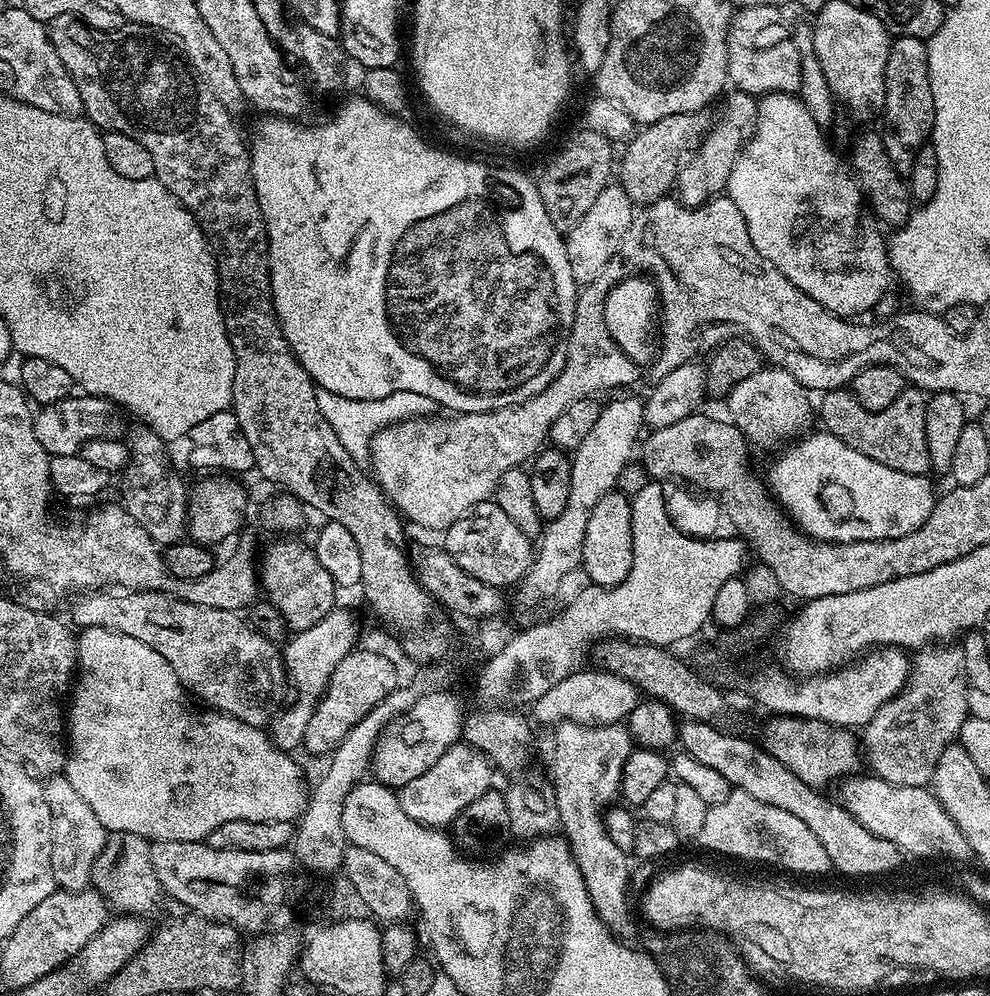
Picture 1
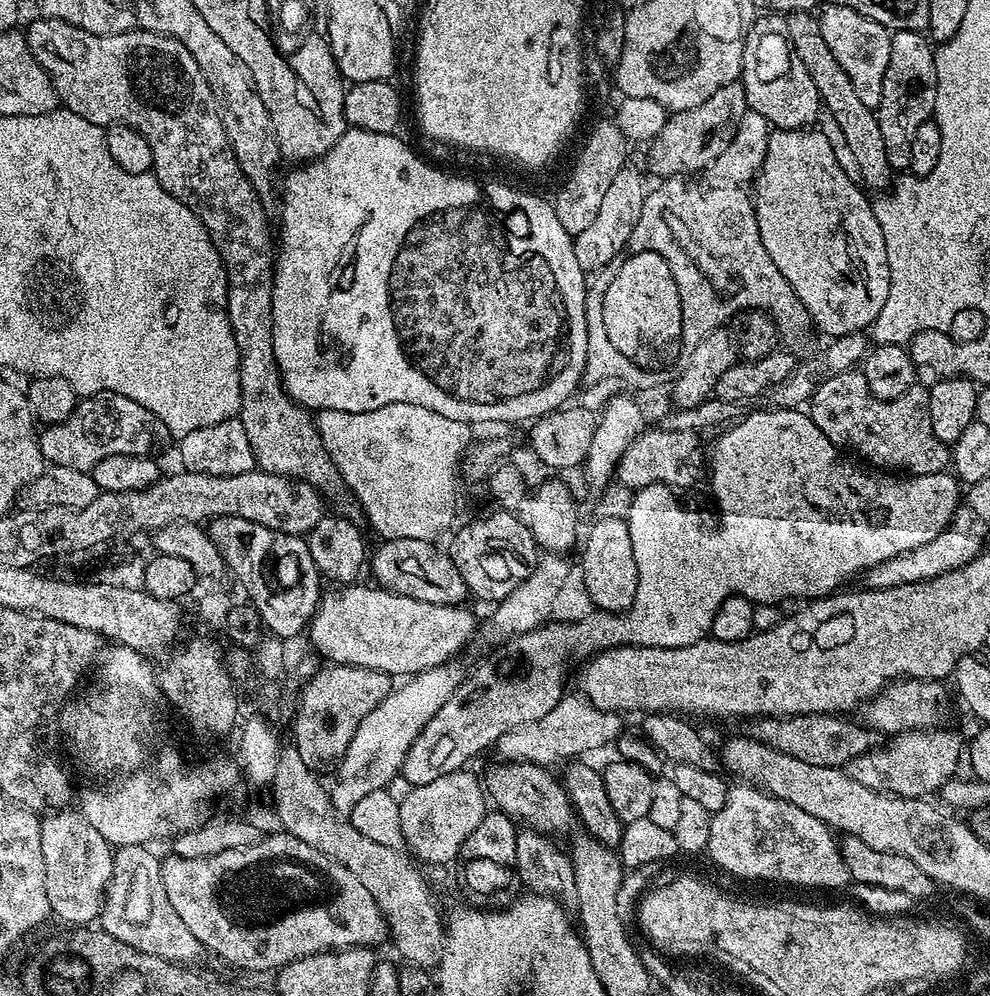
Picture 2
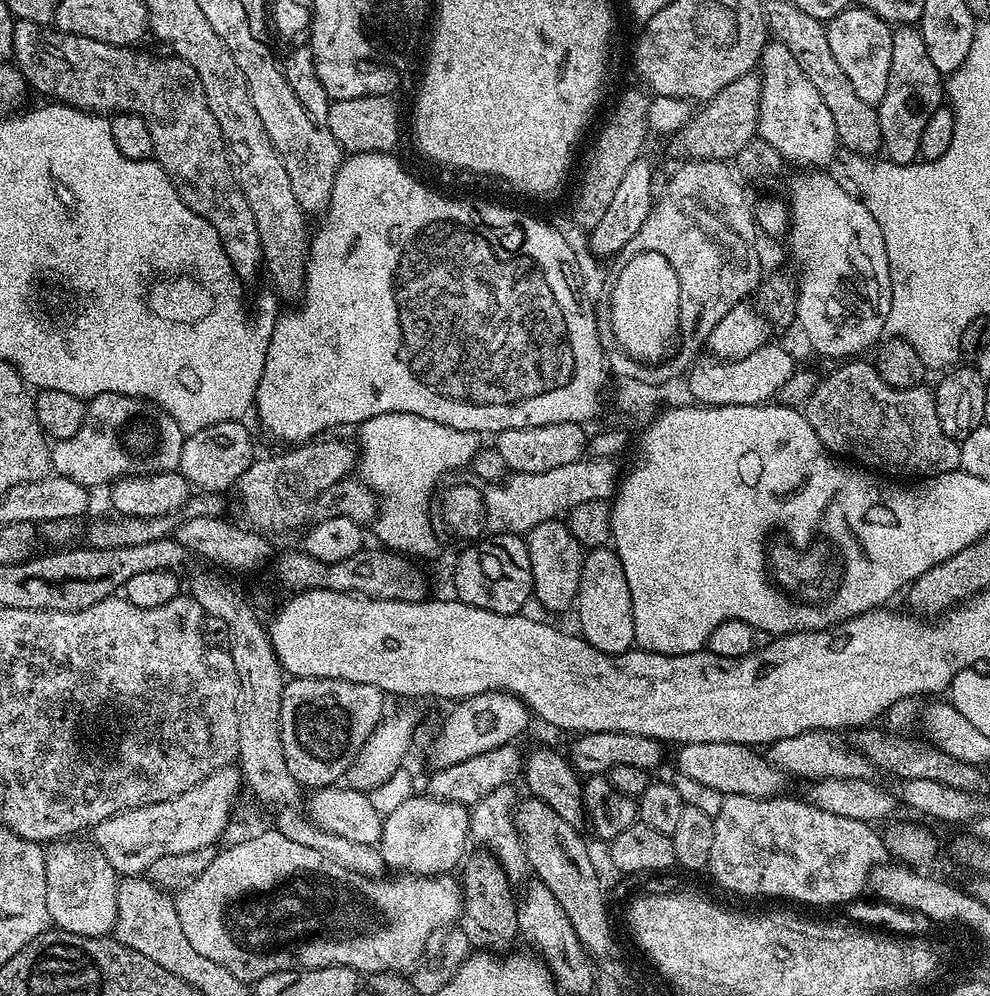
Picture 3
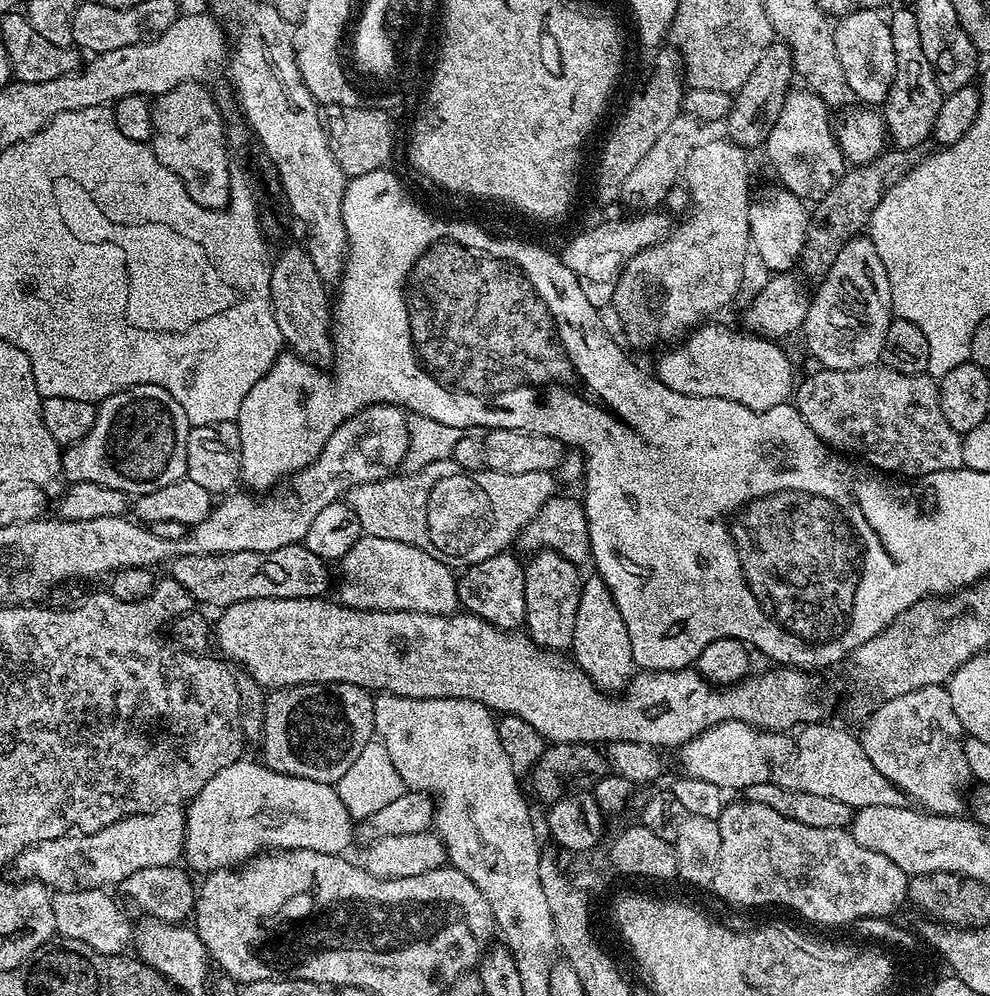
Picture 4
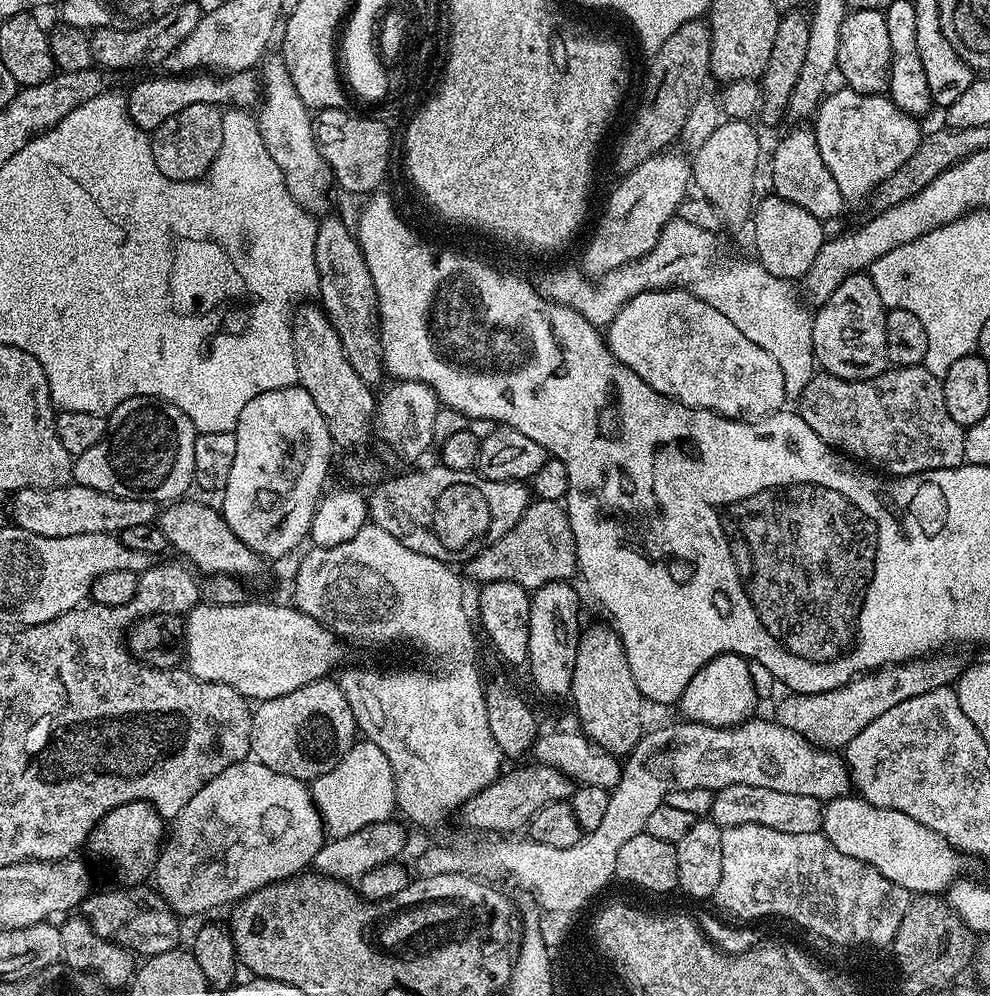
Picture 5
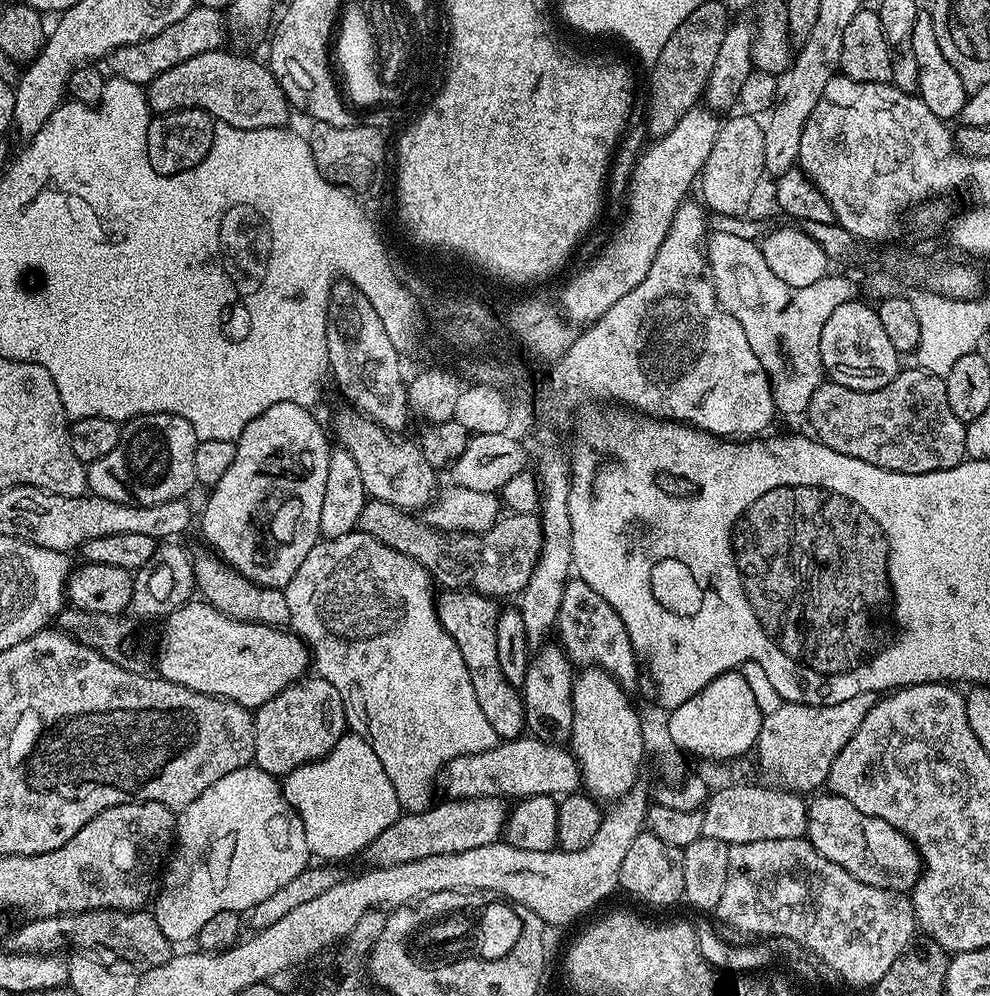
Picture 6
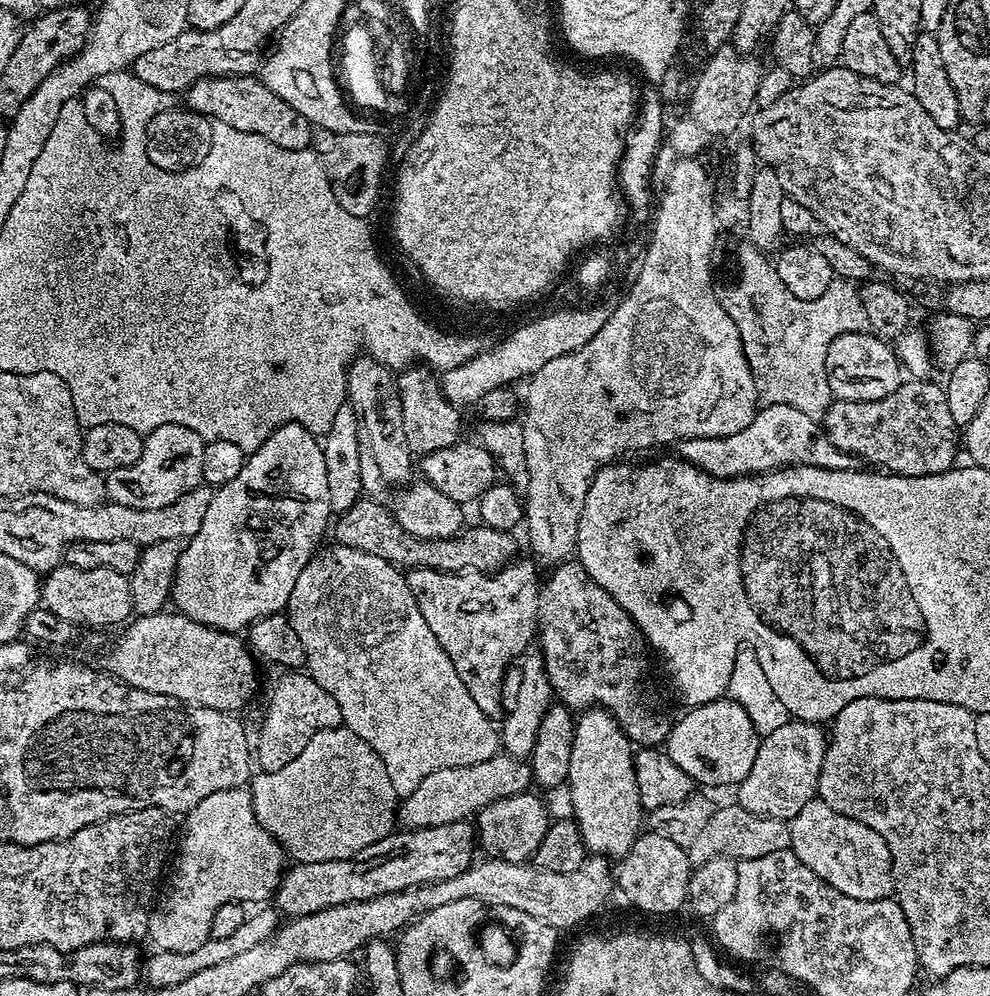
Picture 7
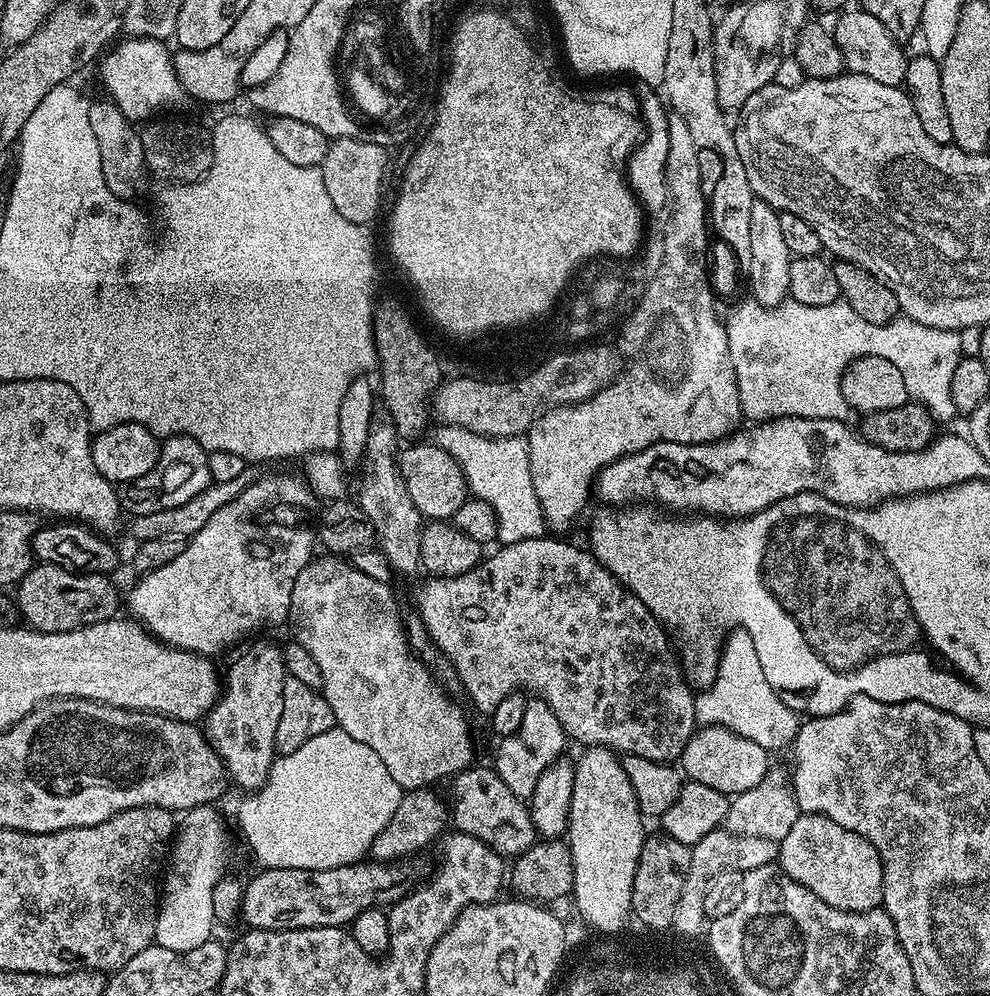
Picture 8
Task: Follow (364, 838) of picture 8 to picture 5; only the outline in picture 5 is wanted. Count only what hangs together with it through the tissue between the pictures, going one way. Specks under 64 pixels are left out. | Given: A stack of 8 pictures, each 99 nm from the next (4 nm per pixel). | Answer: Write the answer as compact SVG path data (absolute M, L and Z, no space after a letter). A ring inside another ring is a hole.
M358 740L343 756L342 762L311 783L310 791L325 829L333 836L349 836L378 821L391 819L396 807L393 771L385 755L372 740Z

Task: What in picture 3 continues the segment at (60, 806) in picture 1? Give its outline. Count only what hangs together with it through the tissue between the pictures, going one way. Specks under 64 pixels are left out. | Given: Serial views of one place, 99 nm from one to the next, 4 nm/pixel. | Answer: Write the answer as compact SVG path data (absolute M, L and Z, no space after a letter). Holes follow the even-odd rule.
M59 840L51 843L45 851L46 860L46 906L49 921L59 930L79 936L105 936L114 929L117 920L118 874L107 858L95 846L85 848L75 840Z

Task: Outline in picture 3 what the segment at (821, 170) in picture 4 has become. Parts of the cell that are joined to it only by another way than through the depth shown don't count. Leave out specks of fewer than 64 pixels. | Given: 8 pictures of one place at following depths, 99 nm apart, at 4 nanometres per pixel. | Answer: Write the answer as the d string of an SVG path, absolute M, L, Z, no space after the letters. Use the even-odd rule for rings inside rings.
M772 38L764 45L758 65L764 89L760 95L759 139L770 142L785 161L797 160L800 166L828 166L837 159L838 141L834 130L834 118L822 102L822 94L802 74L802 66L781 40Z

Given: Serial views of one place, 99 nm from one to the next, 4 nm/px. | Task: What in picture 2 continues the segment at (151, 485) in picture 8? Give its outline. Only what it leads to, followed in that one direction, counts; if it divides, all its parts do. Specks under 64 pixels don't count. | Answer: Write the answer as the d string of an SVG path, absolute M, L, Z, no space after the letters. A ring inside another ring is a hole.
M99 392L97 396L83 397L76 409L57 424L47 425L39 433L40 449L49 465L74 466L74 470L91 472L92 468L111 455L153 455L163 440L169 439L166 426L146 406L138 406L134 398L113 392Z

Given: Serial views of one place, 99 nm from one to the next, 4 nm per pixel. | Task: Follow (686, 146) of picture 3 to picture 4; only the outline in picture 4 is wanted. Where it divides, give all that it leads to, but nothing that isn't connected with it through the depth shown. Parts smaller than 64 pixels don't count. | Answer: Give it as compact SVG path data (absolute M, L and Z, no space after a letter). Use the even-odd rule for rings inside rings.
M773 42L766 50L762 62L754 66L750 78L746 78L746 82L742 82L742 86L734 94L734 103L726 121L727 139L745 150L753 150L759 144L760 147L767 145L770 130L774 130L774 122L778 122L778 114L782 114L782 106L793 87L792 80L794 81L792 51L783 42Z

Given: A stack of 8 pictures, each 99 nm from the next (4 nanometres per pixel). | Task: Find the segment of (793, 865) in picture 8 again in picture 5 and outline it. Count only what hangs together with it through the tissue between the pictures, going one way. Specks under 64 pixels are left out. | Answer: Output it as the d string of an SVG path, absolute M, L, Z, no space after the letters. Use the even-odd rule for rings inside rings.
M849 794L824 804L823 834L842 854L866 862L913 894L940 894L961 875L961 853L934 830L914 822L902 810L879 808L859 794Z

